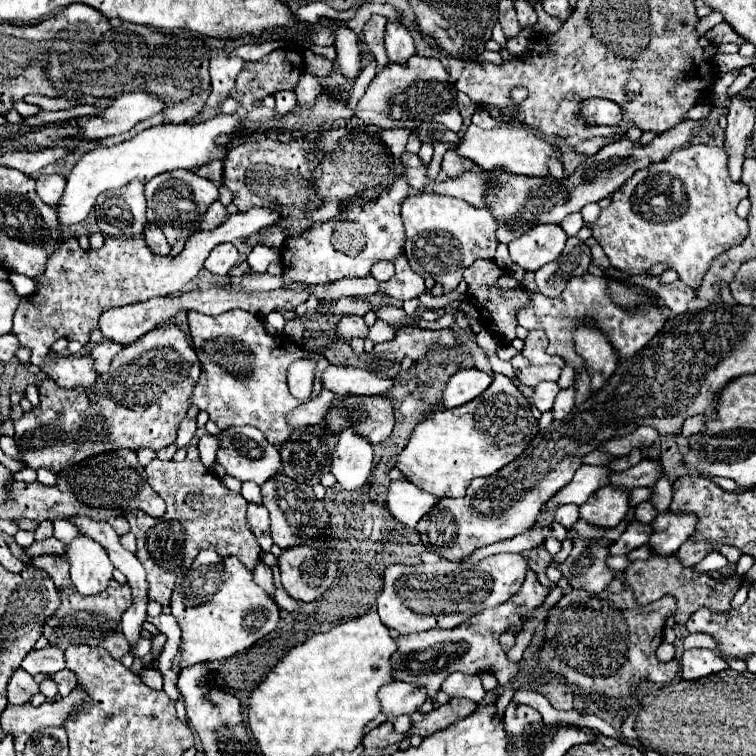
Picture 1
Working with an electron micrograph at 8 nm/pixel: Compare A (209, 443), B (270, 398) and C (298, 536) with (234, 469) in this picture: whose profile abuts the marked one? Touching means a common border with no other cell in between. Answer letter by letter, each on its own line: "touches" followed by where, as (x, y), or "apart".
A: touches (218, 449)
B: touches (257, 429)
C: touches (271, 478)

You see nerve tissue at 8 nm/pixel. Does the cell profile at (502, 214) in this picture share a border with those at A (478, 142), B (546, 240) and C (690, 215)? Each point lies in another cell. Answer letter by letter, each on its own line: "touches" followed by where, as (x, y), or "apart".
A: touches (518, 173)
B: touches (533, 227)
C: touches (646, 167)

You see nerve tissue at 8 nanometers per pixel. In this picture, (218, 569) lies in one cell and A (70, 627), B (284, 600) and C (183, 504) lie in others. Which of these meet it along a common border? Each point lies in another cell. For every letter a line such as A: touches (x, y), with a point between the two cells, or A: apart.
A: apart
B: touches (277, 605)
C: touches (216, 554)

